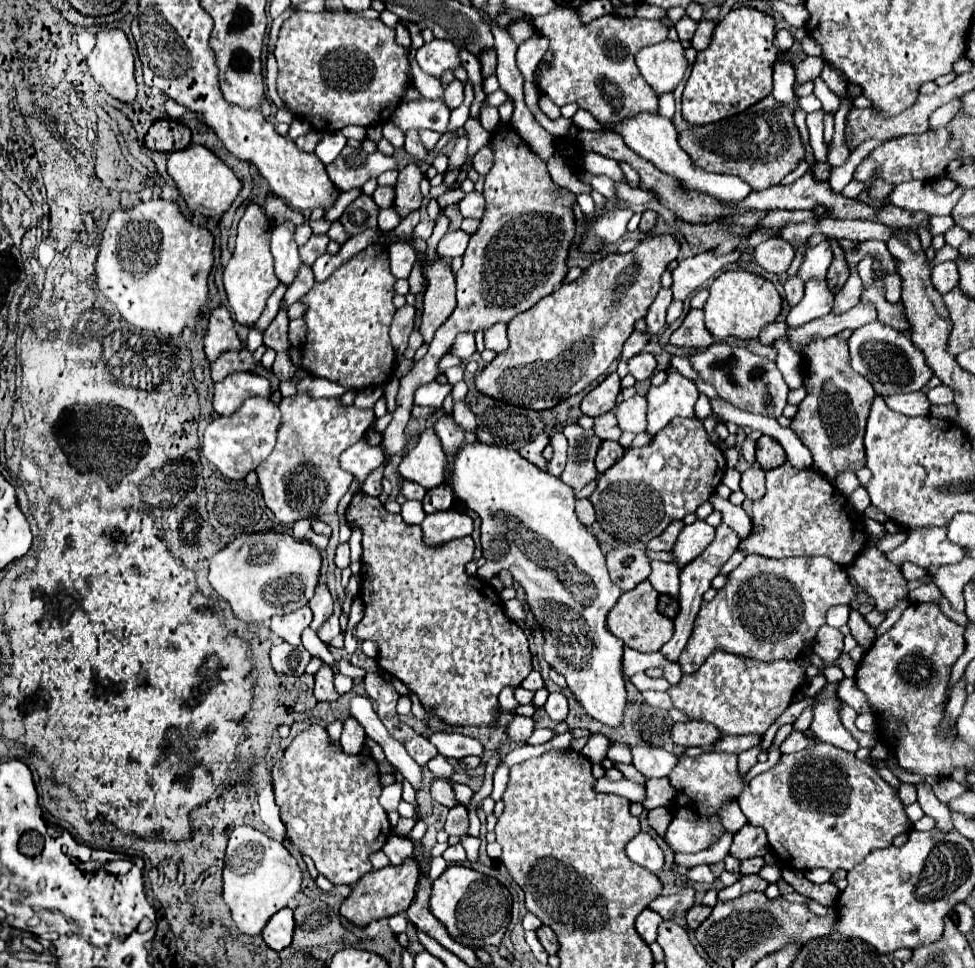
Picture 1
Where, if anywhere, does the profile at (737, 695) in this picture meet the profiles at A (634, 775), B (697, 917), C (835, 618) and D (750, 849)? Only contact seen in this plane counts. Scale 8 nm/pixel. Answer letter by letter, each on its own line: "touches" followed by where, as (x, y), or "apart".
A: apart
B: apart
C: apart
D: apart

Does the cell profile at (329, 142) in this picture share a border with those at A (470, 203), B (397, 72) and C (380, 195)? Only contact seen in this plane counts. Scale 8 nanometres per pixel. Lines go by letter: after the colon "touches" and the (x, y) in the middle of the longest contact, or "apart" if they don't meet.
A: apart
B: touches (331, 131)
C: apart

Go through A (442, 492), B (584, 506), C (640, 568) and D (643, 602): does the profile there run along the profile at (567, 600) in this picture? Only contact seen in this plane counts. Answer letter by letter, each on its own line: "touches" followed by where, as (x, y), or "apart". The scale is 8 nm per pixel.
A: touches (453, 490)
B: touches (577, 516)
C: touches (609, 575)
D: touches (608, 626)

